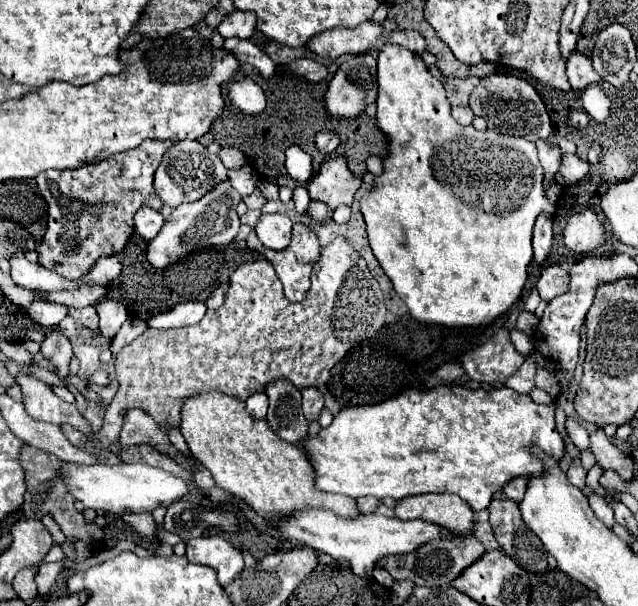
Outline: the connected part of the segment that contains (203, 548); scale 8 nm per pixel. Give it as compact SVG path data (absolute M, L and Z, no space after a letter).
M208 536L208 538L196 538L188 540L186 558L192 564L202 564L212 568L218 574L218 582L222 586L228 586L244 568L242 552L234 548L230 542L226 542L222 536Z

